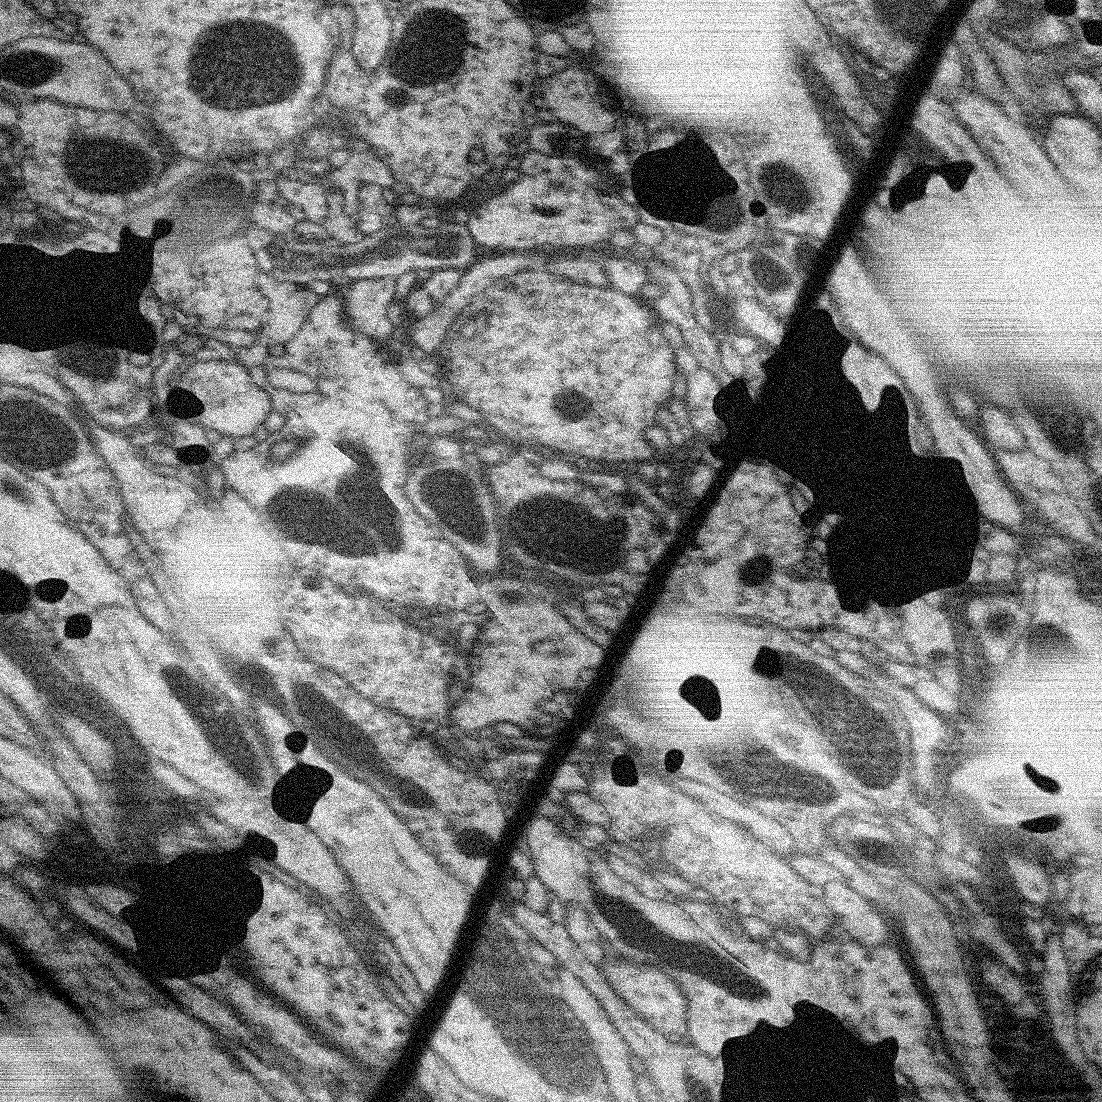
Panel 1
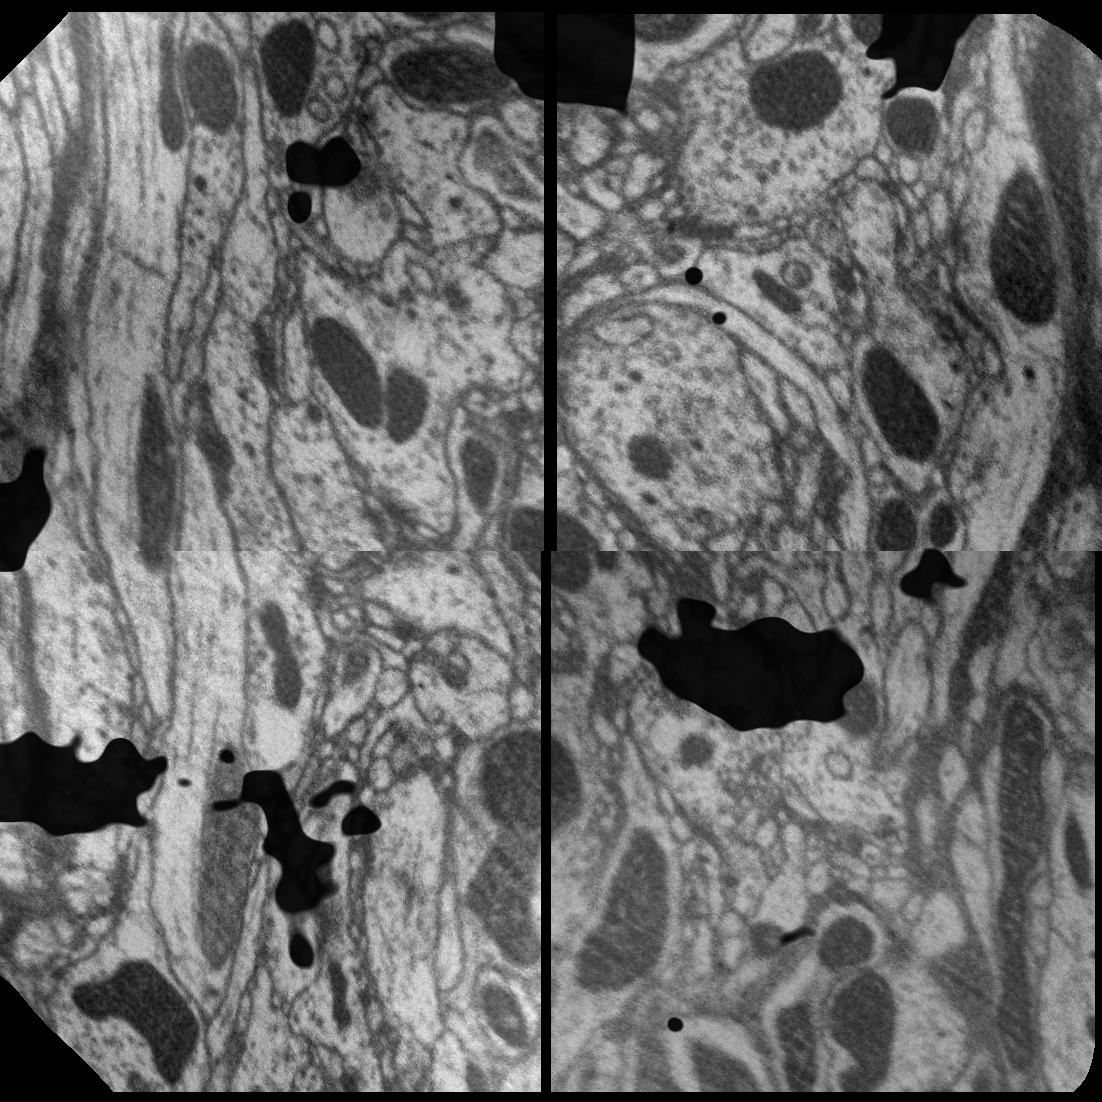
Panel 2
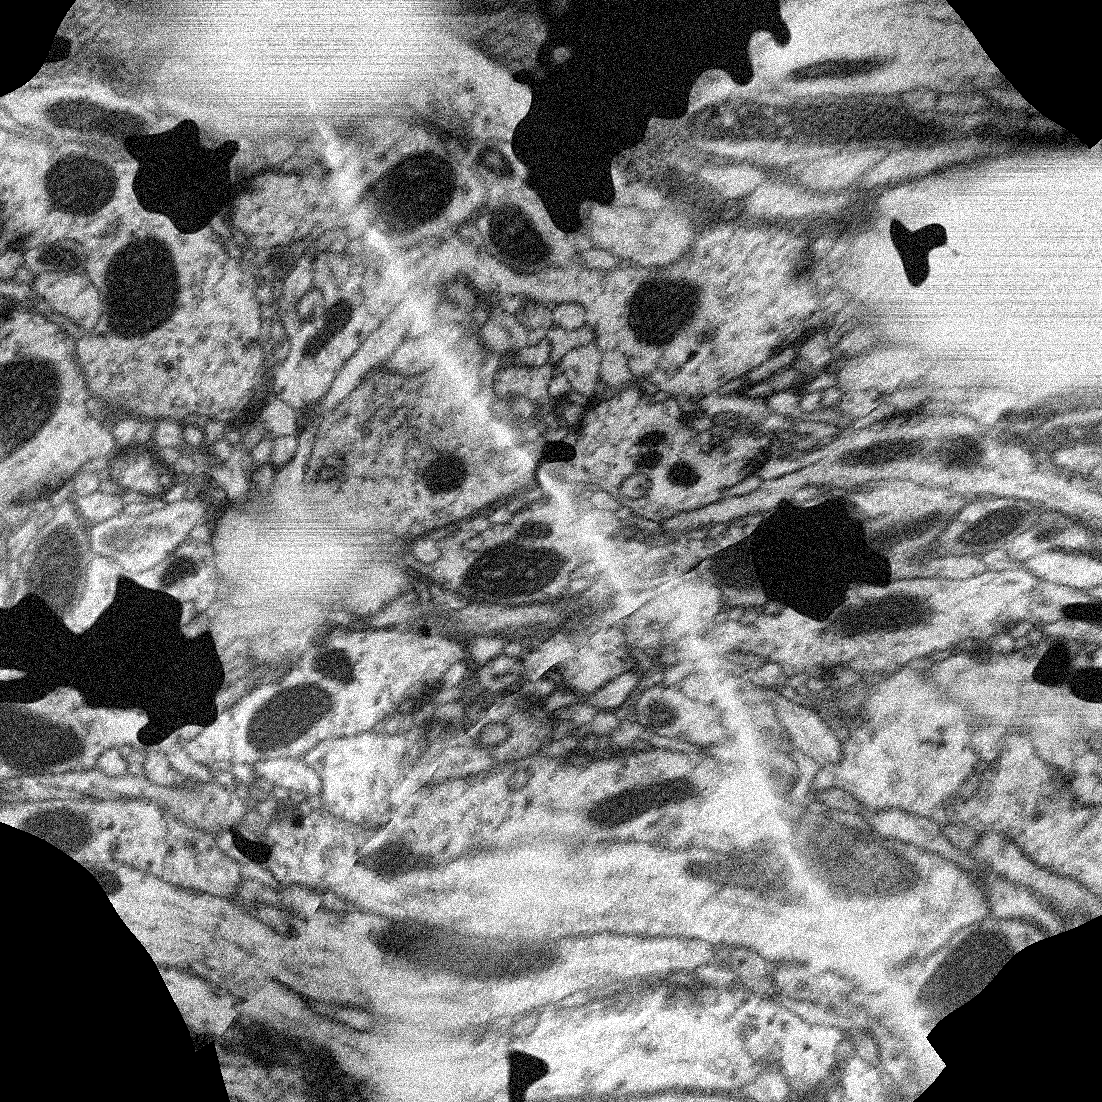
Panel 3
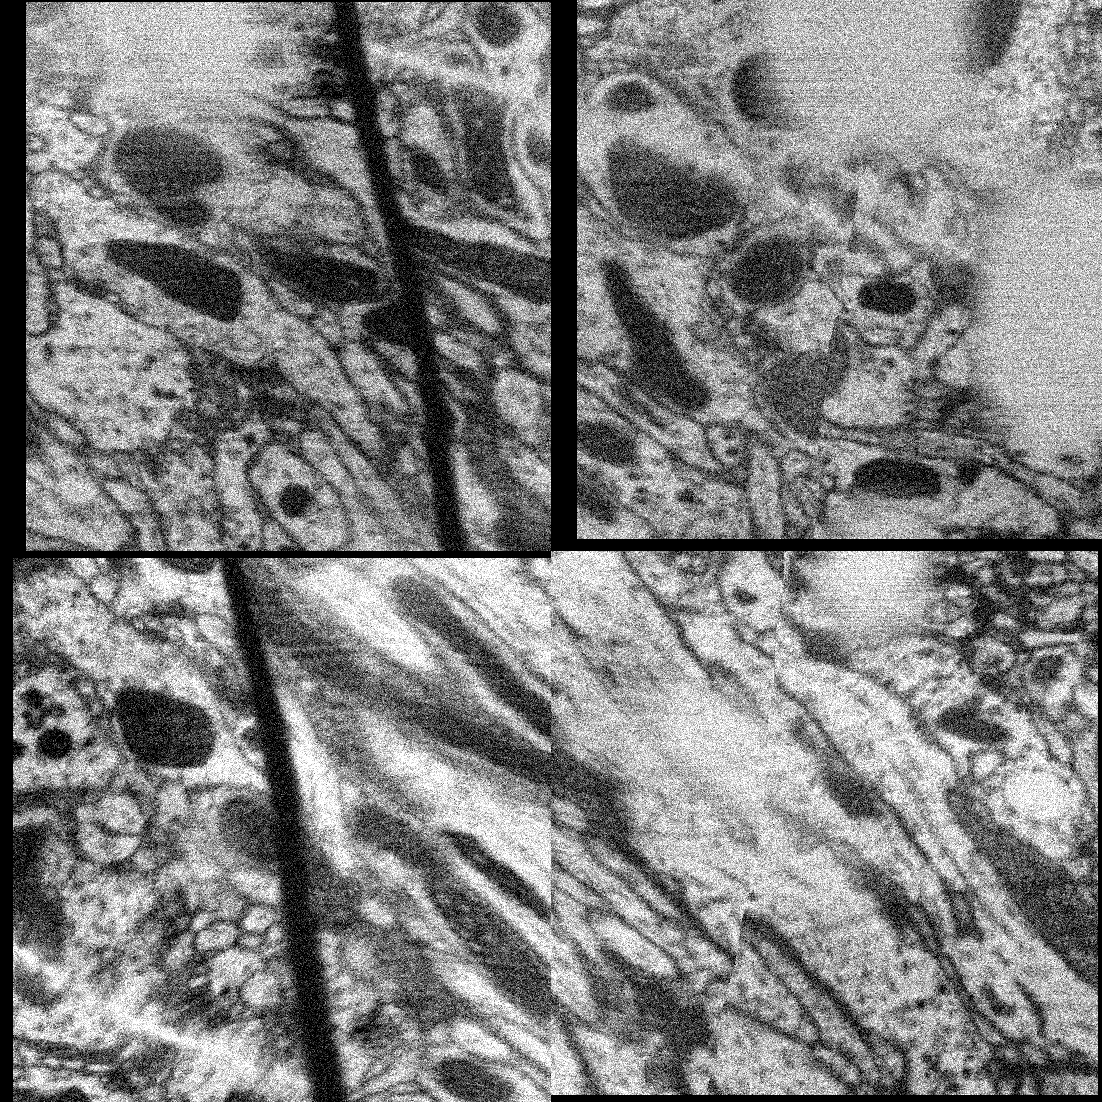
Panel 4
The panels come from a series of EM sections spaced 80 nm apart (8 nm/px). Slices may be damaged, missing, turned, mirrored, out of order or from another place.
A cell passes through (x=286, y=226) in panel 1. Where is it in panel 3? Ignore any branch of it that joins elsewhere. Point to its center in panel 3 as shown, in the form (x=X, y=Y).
(x=98, y=507)

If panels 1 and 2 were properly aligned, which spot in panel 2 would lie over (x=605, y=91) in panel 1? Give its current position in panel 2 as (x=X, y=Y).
(x=897, y=234)

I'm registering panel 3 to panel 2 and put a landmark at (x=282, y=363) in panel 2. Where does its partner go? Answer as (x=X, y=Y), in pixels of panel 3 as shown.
(x=284, y=786)

